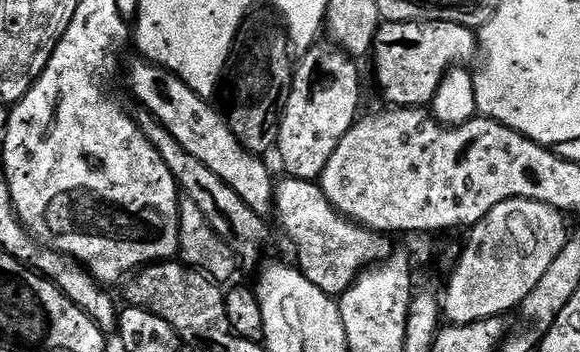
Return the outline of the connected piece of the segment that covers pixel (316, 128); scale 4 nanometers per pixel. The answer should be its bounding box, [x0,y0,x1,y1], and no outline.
[275,43,361,181]

